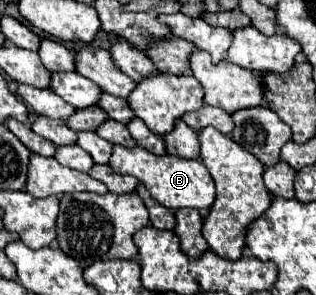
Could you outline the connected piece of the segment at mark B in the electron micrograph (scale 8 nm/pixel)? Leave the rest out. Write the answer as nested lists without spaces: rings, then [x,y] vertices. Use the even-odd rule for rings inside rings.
[[[113,147],[111,155],[111,169],[115,169],[119,175],[133,175],[137,177],[153,195],[153,199],[169,209],[183,209],[183,207],[193,207],[199,211],[209,211],[215,201],[215,183],[207,167],[199,159],[177,159],[171,155],[153,155],[143,147]]]

